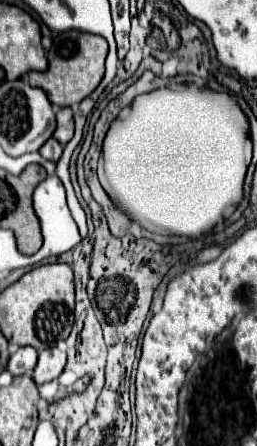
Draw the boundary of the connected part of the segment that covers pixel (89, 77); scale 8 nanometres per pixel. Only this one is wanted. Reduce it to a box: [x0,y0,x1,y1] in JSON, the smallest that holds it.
[28,31,108,107]

